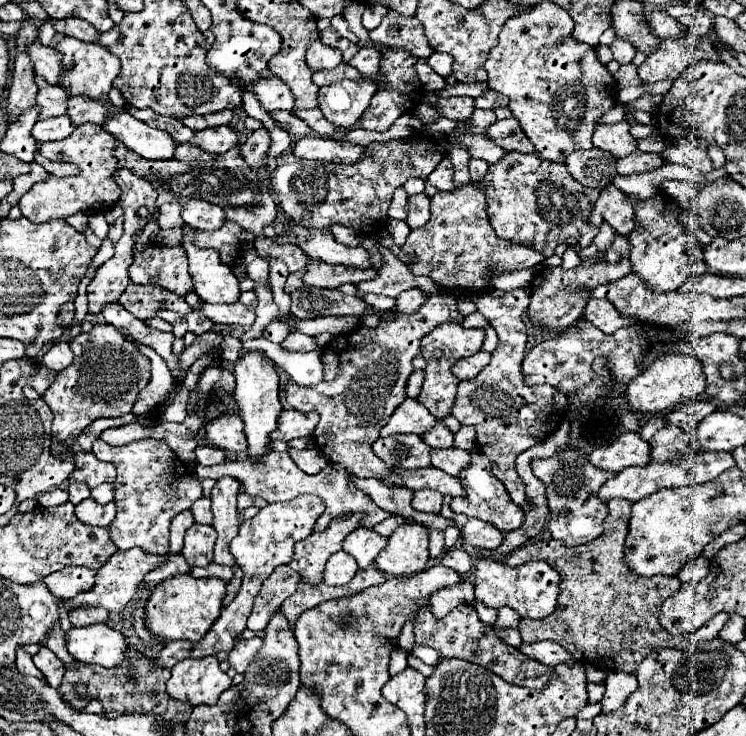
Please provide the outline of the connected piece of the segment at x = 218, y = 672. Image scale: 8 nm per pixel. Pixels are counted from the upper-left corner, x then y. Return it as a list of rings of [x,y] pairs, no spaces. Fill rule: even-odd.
[[[216,657],[184,659],[172,667],[172,677],[166,691],[172,699],[196,705],[216,705],[222,691],[232,685],[232,679],[220,669]]]

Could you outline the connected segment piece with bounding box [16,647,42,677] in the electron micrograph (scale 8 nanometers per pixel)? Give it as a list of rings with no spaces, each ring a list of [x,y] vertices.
[[[20,647],[16,651],[16,667],[22,675],[36,675],[36,677],[42,677],[42,673],[38,671],[38,667],[32,663],[32,657]]]

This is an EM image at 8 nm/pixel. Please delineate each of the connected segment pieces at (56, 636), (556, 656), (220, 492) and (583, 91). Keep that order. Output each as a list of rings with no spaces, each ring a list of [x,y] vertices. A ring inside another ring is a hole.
[[[58,623],[58,627],[54,627],[54,631],[50,631],[50,635],[46,635],[44,645],[46,645],[50,651],[54,651],[54,653],[58,655],[58,659],[62,659],[64,667],[68,667],[70,663],[76,663],[76,661],[74,661],[74,657],[72,657],[72,655],[66,651],[64,629],[60,627],[60,623]]]
[[[538,641],[538,643],[522,643],[520,651],[536,661],[542,661],[544,665],[558,665],[558,663],[566,663],[572,665],[576,663],[576,659],[558,643],[554,641]]]
[[[230,477],[218,479],[216,487],[212,489],[212,511],[214,511],[212,527],[218,533],[218,541],[214,547],[214,563],[228,565],[234,571],[234,577],[228,581],[228,595],[224,597],[224,605],[228,605],[236,597],[244,577],[244,571],[238,567],[234,555],[230,553],[230,541],[238,535],[238,527],[240,527],[236,495],[238,495],[238,481]]]
[[[542,1],[534,5],[532,11],[506,21],[500,33],[500,43],[491,49],[486,61],[488,87],[510,99],[508,107],[512,115],[518,119],[522,131],[534,143],[538,157],[548,161],[564,161],[576,149],[592,149],[596,113],[604,113],[612,105],[616,105],[616,81],[608,73],[606,65],[596,59],[594,47],[578,43],[572,37],[572,29],[574,21],[566,9],[558,7],[556,3]]]

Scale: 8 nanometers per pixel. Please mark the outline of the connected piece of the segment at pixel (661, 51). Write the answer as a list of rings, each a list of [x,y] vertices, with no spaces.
[[[686,35],[676,41],[660,43],[660,47],[638,67],[638,75],[646,83],[676,79],[686,67],[702,59],[720,61],[720,55],[714,51],[710,41],[694,39],[694,35]]]

